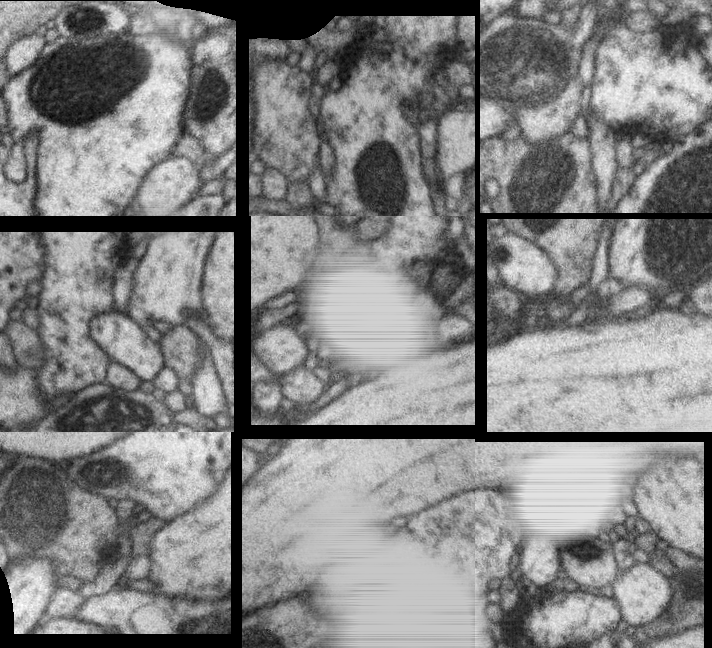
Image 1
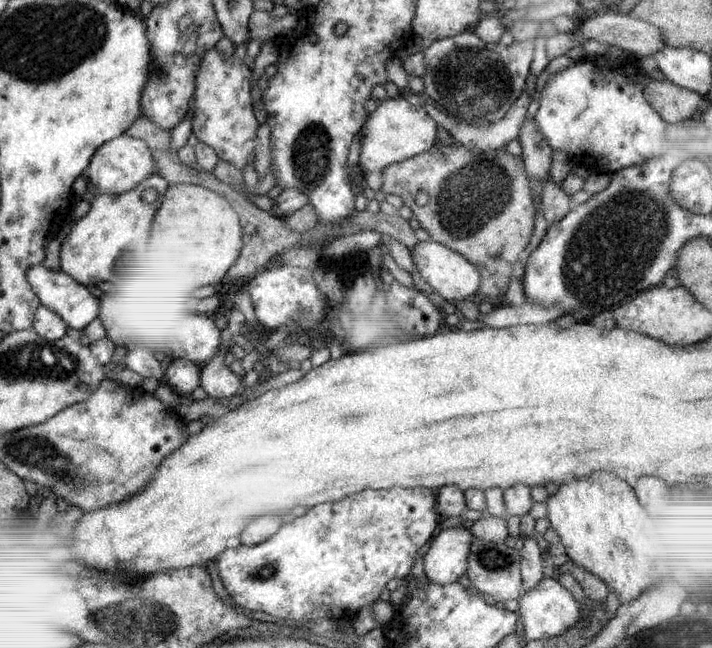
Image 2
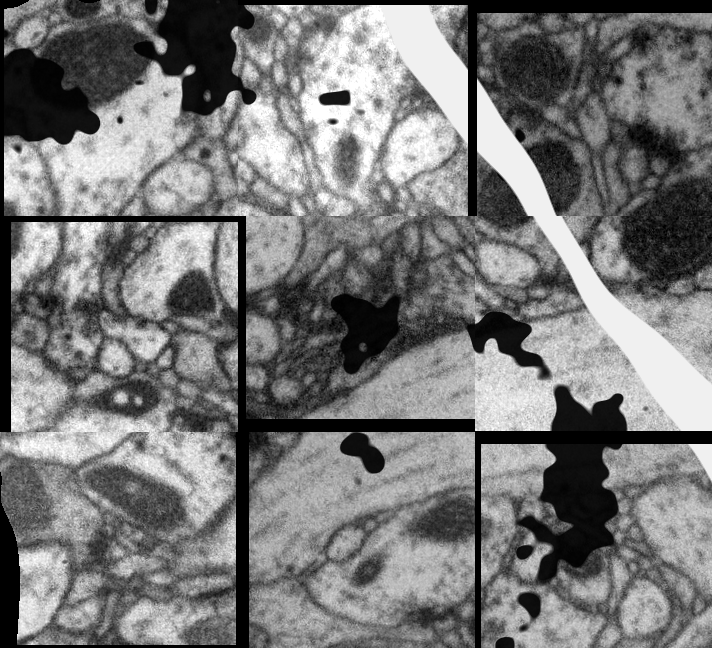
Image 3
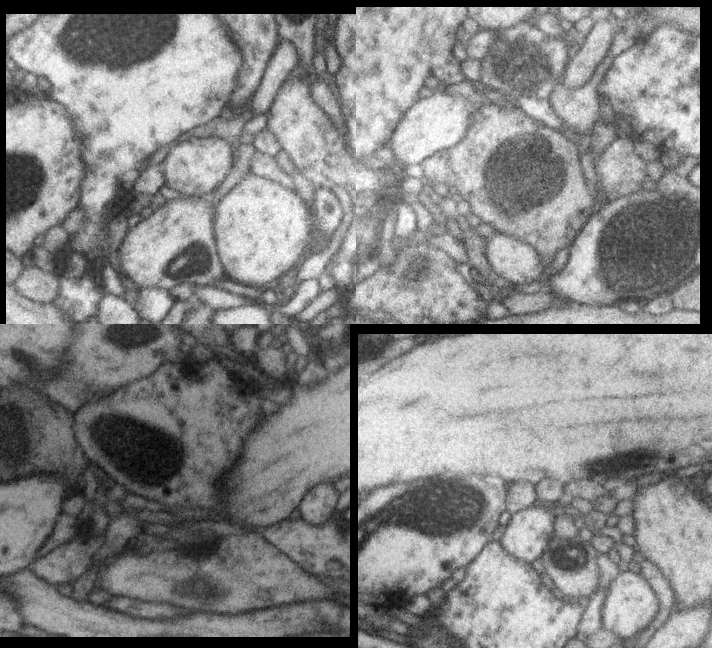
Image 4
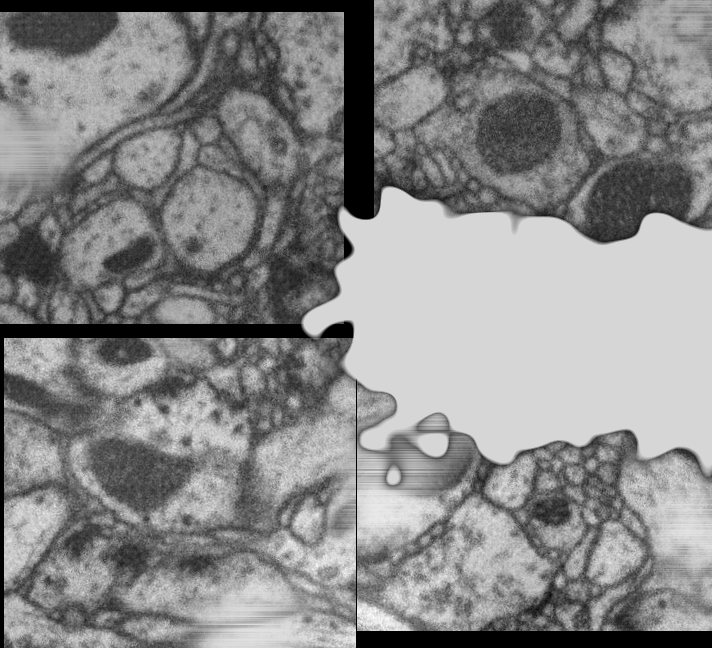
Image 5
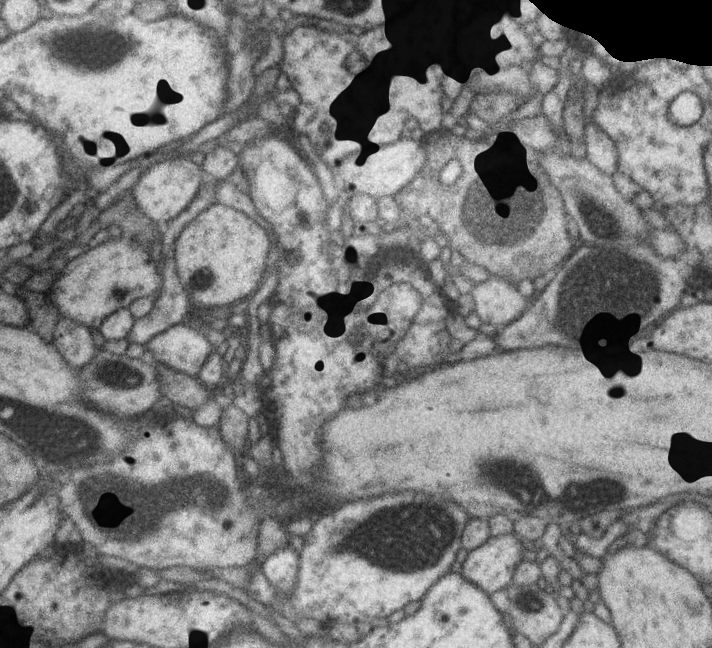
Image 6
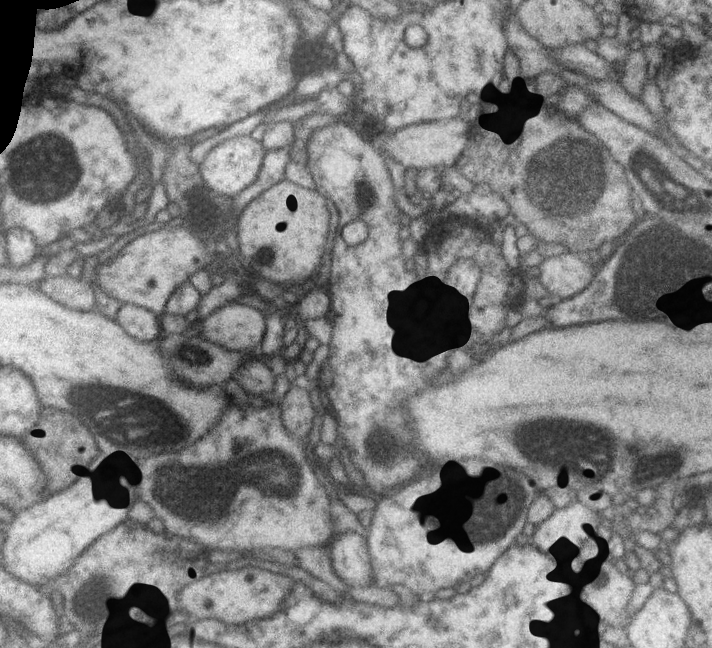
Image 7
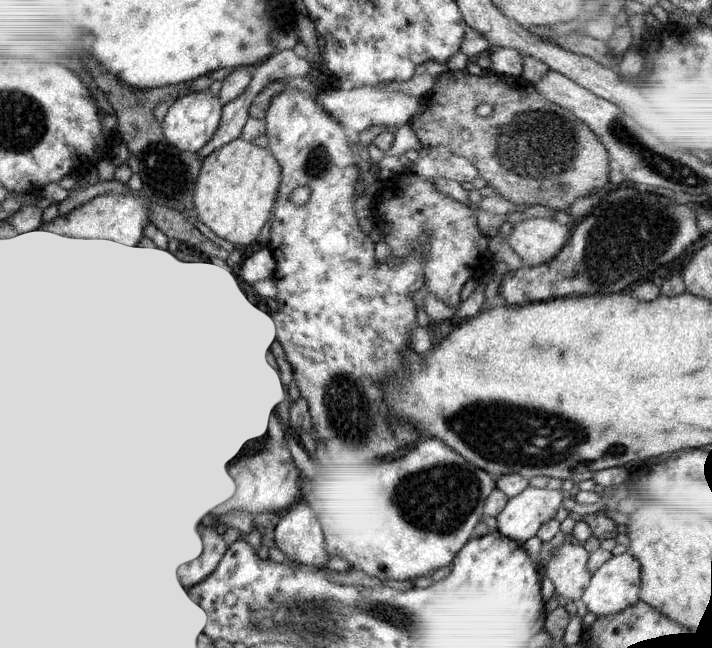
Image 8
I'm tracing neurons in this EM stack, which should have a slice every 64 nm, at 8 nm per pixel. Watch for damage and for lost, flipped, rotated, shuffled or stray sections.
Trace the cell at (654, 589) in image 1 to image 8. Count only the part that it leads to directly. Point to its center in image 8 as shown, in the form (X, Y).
(613, 587)

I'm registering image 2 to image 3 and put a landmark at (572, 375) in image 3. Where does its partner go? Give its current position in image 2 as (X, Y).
(514, 386)

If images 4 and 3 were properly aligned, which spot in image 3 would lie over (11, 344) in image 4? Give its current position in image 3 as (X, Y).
(25, 415)

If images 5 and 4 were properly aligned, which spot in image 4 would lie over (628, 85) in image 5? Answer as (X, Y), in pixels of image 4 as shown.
(637, 129)

